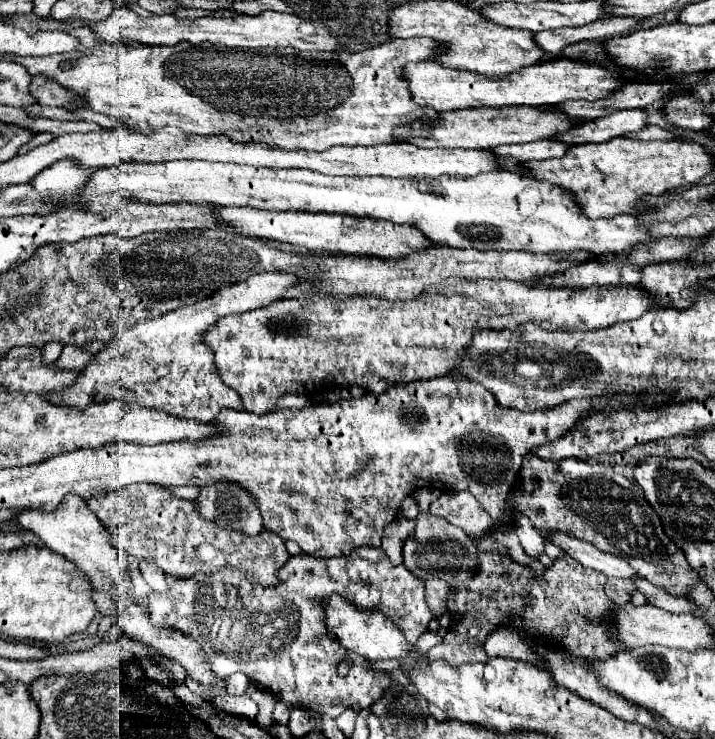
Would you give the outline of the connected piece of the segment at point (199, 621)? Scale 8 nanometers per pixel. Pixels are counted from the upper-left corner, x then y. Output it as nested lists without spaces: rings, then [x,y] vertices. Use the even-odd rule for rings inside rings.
[[[358,549],[354,557],[330,559],[318,559],[306,553],[292,555],[276,571],[276,579],[276,585],[262,587],[238,567],[224,567],[212,579],[170,577],[168,591],[148,595],[150,619],[154,625],[176,627],[194,637],[202,645],[210,669],[220,679],[240,671],[270,689],[280,701],[332,719],[348,707],[364,709],[376,703],[390,685],[390,673],[378,671],[374,676],[367,676],[367,661],[364,661],[361,667],[354,664],[346,677],[338,675],[338,661],[344,659],[346,649],[328,635],[324,599],[340,595],[350,603],[354,601],[360,611],[382,611],[412,645],[428,629],[432,619],[424,599],[424,581],[414,577],[404,565],[394,567],[382,549]],[[220,591],[224,591],[222,609],[226,611],[222,633]],[[180,613],[184,621],[176,621]],[[208,619],[212,627],[208,627]],[[220,651],[226,657],[220,657]]]

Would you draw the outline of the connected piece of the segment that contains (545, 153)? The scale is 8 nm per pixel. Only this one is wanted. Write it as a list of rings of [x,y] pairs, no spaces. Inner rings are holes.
[[[550,139],[550,141],[532,141],[526,145],[502,145],[502,149],[490,149],[492,153],[498,153],[498,157],[518,157],[522,161],[530,159],[552,159],[552,157],[562,157],[568,153],[570,145]]]

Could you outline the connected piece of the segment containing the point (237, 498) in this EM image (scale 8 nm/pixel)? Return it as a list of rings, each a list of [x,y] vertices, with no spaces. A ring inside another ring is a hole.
[[[206,485],[200,489],[200,505],[194,505],[196,513],[200,517],[204,517],[206,521],[216,523],[222,529],[232,529],[232,531],[240,531],[244,535],[258,535],[260,531],[264,531],[264,521],[260,517],[258,511],[258,503],[254,501],[254,497],[242,489],[240,485],[236,487],[232,485]]]

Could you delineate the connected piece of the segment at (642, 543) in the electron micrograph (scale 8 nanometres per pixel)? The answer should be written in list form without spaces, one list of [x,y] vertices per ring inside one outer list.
[[[528,453],[522,459],[520,481],[522,483],[518,483],[506,497],[506,503],[504,503],[504,509],[500,515],[500,529],[516,527],[516,521],[520,517],[528,517],[532,521],[532,525],[536,527],[536,531],[542,533],[542,537],[546,541],[552,541],[552,537],[556,533],[566,533],[576,539],[588,541],[594,547],[598,547],[600,551],[614,553],[620,559],[628,561],[628,565],[640,577],[648,579],[656,587],[666,589],[672,595],[682,595],[682,589],[686,589],[686,585],[690,585],[690,581],[694,581],[694,577],[698,577],[698,573],[688,565],[682,549],[678,549],[666,537],[658,515],[654,513],[654,509],[650,509],[650,503],[646,501],[646,497],[642,497],[642,489],[638,489],[638,483],[616,473],[612,469],[612,465],[588,463],[588,461],[574,459],[574,457],[560,459],[560,461],[546,461],[534,453]]]

